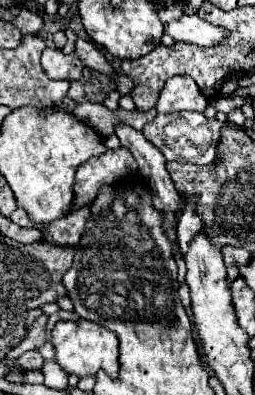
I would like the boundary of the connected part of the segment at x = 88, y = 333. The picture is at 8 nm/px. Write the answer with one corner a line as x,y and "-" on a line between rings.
60,321
52,329
52,345
56,349
56,361
58,365
78,377
94,377
98,369
104,369
110,379
118,377
120,361
118,361
118,339
112,331
106,331
98,323
92,321

